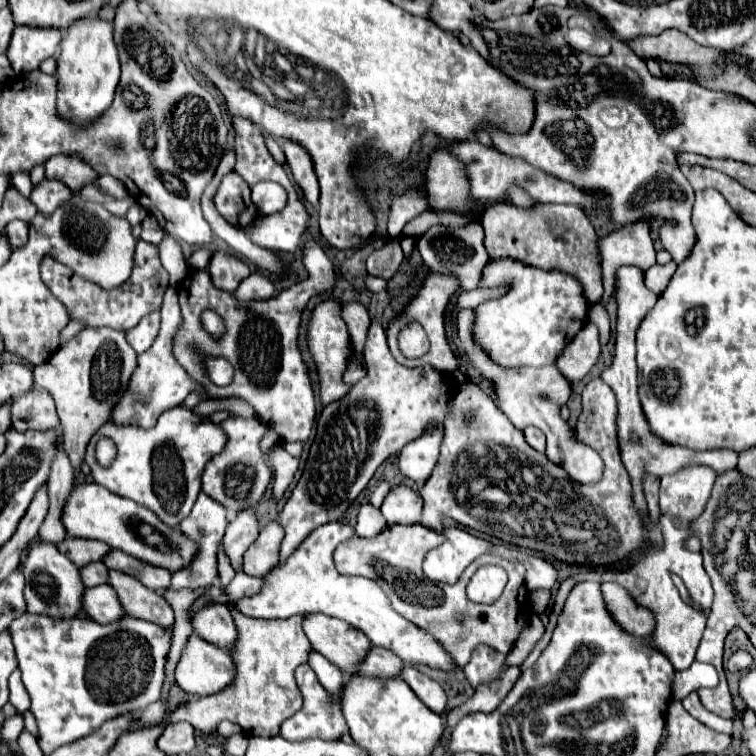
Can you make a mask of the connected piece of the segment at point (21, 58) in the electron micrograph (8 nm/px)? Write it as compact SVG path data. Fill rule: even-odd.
M17 26L7 50L7 58L11 62L13 72L17 76L23 76L31 70L37 70L43 60L55 56L59 40L61 34L55 28Z

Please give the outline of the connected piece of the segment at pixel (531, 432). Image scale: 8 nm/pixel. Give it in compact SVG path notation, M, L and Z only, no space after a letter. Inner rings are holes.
M529 426L529 428L523 430L523 434L525 434L529 446L533 446L537 452L543 452L545 450L545 438L543 438L543 432L539 428Z

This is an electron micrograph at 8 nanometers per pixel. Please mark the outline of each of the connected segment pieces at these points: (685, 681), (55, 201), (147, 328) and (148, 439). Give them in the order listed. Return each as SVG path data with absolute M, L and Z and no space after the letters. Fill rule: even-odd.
M693 662L685 672L677 672L673 680L673 698L683 700L689 696L693 690L703 688L703 686L715 686L717 684L717 670L711 664L701 664Z
M43 180L33 192L31 192L31 202L37 206L37 210L45 216L51 216L63 202L73 198L73 190L63 186L61 182L49 182Z
M151 312L149 316L143 318L143 322L135 326L135 330L127 330L125 338L137 354L143 354L153 344L157 330L159 330L159 312Z
M175 406L167 412L163 412L157 420L157 426L151 428L147 434L143 428L139 426L119 426L119 424L105 424L103 428L99 428L95 432L95 436L89 440L87 444L87 452L85 452L85 462L91 468L91 476L97 484L103 484L105 488L109 488L113 494L129 498L145 508L149 508L151 512L157 514L157 518L171 526L171 528L179 528L179 522L183 518L187 518L187 514L191 512L191 506L195 504L197 494L201 492L201 474L205 464L223 450L227 442L225 432L219 428L219 424L213 424L209 418L201 418L197 414L193 414L189 408L185 406ZM99 438L119 438L117 446L119 446L119 456L115 458L115 462L109 468L101 468L95 460L95 444ZM155 472L161 472L161 494L159 490L155 490Z

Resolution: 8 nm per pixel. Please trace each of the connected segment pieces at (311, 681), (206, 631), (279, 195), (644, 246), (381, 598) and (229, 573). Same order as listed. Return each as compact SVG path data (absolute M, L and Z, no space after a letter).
M301 664L294 673L298 688L303 694L303 708L293 716L287 718L281 726L281 736L289 742L303 742L309 738L319 738L319 740L327 740L327 742L339 742L343 734L347 734L347 722L343 718L341 706L337 696L333 696L331 692L327 692L323 688L323 684L317 680L315 672L311 668L307 668L305 664Z
M215 602L195 610L193 630L197 636L219 648L231 648L237 638L237 630L227 606L215 606Z
M259 182L253 186L253 202L259 214L273 214L285 206L285 190L275 182Z
M641 218L633 226L623 226L599 240L605 282L605 294L601 298L603 304L607 304L613 292L613 280L619 266L631 264L641 270L649 270L655 264L655 248L649 236L649 226L651 222L647 218Z
M329 522L311 532L311 536L287 558L283 566L275 566L265 576L265 586L259 594L251 598L241 598L235 602L237 610L253 618L289 618L295 614L323 612L327 616L339 618L357 626L375 646L383 646L403 658L405 664L423 664L435 670L453 672L457 662L451 660L451 654L431 638L425 630L407 622L403 616L395 614L385 592L363 576L343 576L333 566L333 550L337 544L355 536L355 528L343 522Z
M219 546L219 552L217 552L217 560L219 560L219 580L221 580L221 588L227 588L227 584L235 576L235 570L231 568L231 564L229 564L227 556L223 554L223 548L221 546Z

